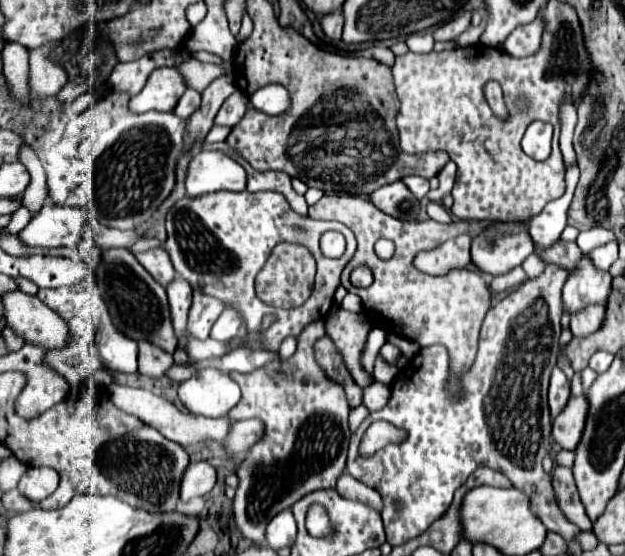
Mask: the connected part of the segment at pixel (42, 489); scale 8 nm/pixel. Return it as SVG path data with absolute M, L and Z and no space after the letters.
M28 468L22 480L18 482L18 490L38 504L40 500L48 498L58 488L58 472L52 468Z

